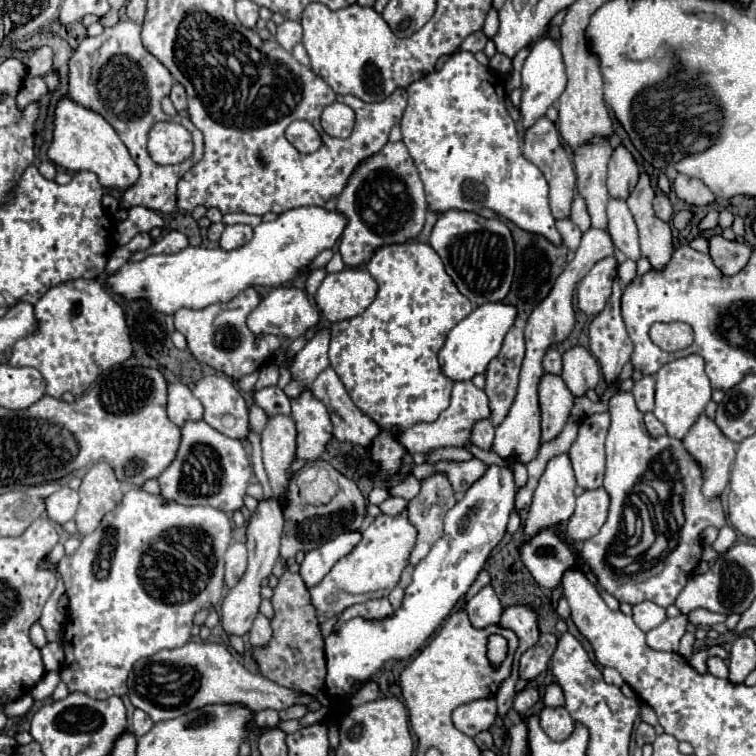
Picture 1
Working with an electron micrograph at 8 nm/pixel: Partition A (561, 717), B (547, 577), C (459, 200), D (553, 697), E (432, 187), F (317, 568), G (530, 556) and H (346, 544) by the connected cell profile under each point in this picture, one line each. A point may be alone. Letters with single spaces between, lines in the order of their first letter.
A
B G
C E
D
F H

